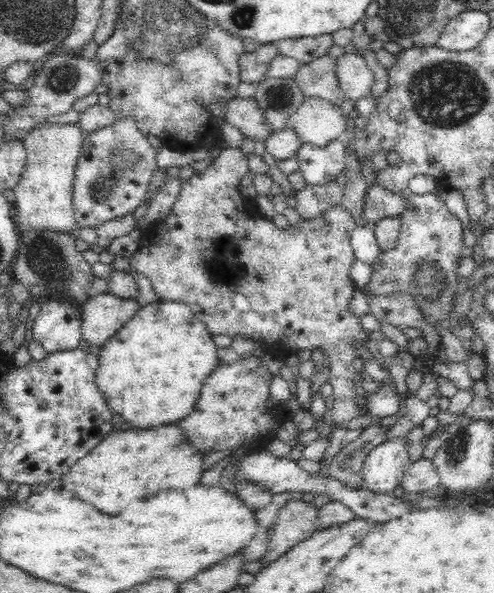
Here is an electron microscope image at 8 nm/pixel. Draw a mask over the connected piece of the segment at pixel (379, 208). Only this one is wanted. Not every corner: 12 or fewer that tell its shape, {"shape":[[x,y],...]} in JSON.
{"shape":[[379,185],[365,190],[362,217],[376,223],[405,207],[405,194]]}

